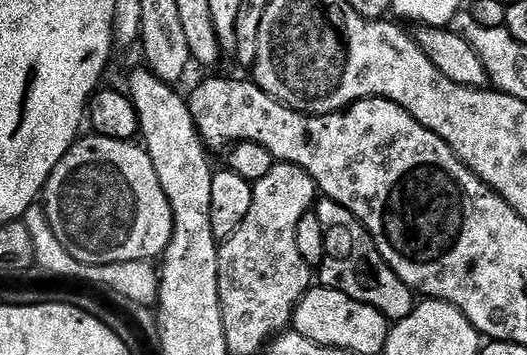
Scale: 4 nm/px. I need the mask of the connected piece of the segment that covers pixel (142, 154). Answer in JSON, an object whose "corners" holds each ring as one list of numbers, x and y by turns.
{"corners":[[98,135,80,136,69,152,53,167,47,186,41,194,42,216,47,219,50,236,67,252,70,260,84,266,120,265,130,261,151,261,162,258,173,235,173,213,161,183,157,183,157,171,153,171,153,159,146,149,134,140,118,141]]}

